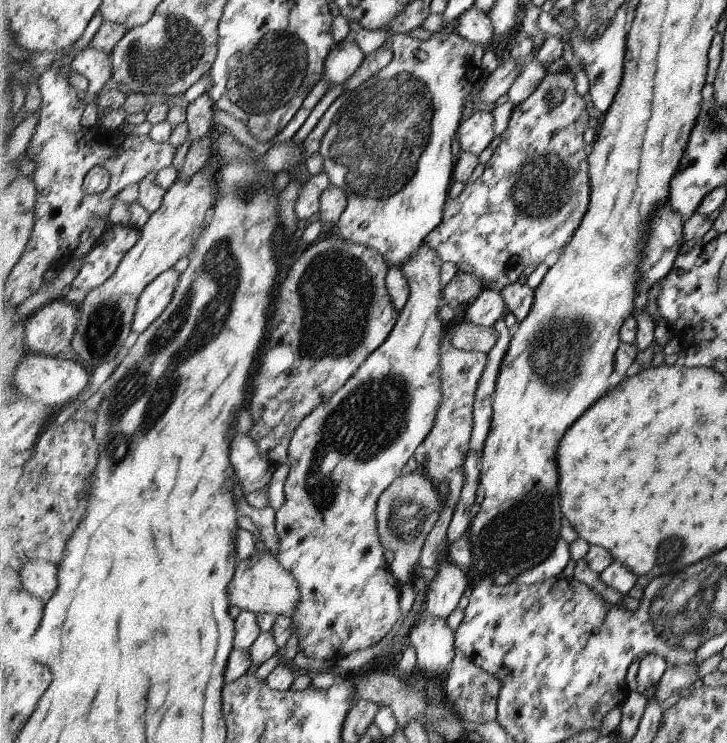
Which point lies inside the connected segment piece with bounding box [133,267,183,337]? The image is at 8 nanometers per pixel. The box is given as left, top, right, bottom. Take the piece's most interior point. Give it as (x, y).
(159, 295)

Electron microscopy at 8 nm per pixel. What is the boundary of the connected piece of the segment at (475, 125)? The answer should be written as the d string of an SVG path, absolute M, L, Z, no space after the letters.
M491 112L472 113L456 133L458 151L466 151L478 157L495 137L494 124L495 119Z

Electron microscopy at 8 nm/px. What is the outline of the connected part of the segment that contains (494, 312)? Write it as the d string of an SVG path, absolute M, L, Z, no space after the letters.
M486 289L478 295L474 302L465 308L465 320L470 323L493 327L499 318L507 314L507 303L500 291Z

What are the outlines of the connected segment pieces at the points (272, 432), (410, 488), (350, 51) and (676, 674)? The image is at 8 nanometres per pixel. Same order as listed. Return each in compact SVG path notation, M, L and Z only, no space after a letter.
M324 238L302 252L280 284L274 314L270 318L274 326L270 326L268 340L262 346L264 354L260 354L258 360L258 374L252 376L252 398L247 403L253 418L252 428L247 434L258 442L260 454L273 468L288 464L289 446L295 430L318 406L330 400L341 386L347 384L348 378L387 340L395 328L399 311L387 289L388 269L388 262L375 248L363 243Z
M410 470L406 474L400 475L400 478L396 478L390 488L379 498L379 539L385 549L394 552L392 574L395 574L401 587L410 583L408 570L418 562L424 540L439 520L442 508L438 508L438 506L442 506L442 502L436 494L432 482L428 480L428 476Z
M345 39L338 44L327 58L325 78L330 81L328 89L337 84L344 84L364 62L364 54L354 44L354 41L352 44L348 44L347 39Z
M691 664L688 666L671 666L668 667L666 673L663 674L662 680L655 686L655 694L653 698L657 703L668 700L674 694L682 694L686 692L691 684L693 684L698 676L696 676L697 667L700 664Z

